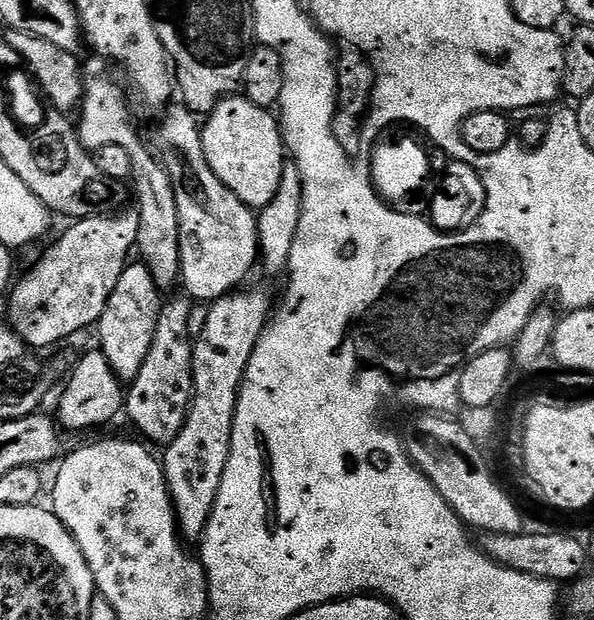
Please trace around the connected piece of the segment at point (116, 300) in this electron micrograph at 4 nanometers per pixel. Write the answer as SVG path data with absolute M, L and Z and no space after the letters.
M142 261L129 262L114 293L110 293L110 301L106 301L106 309L98 324L99 350L103 351L110 361L110 367L125 385L131 384L138 377L138 369L142 369L142 361L146 353L150 353L150 345L154 341L154 333L160 320L161 306L162 292L148 266Z

